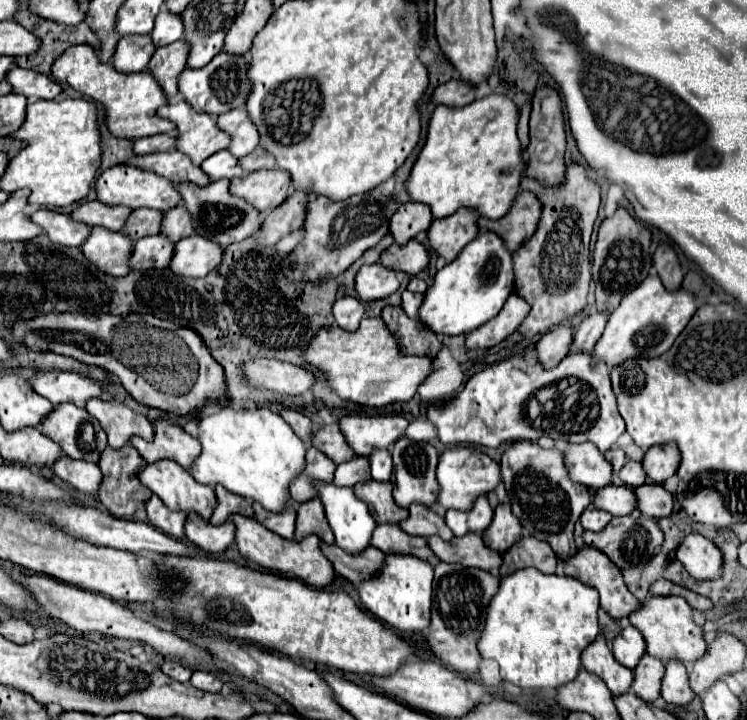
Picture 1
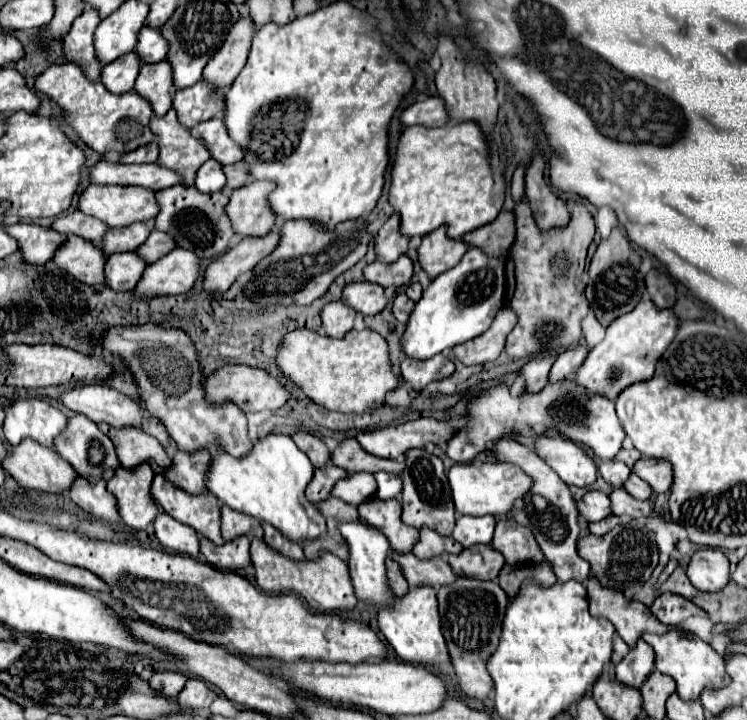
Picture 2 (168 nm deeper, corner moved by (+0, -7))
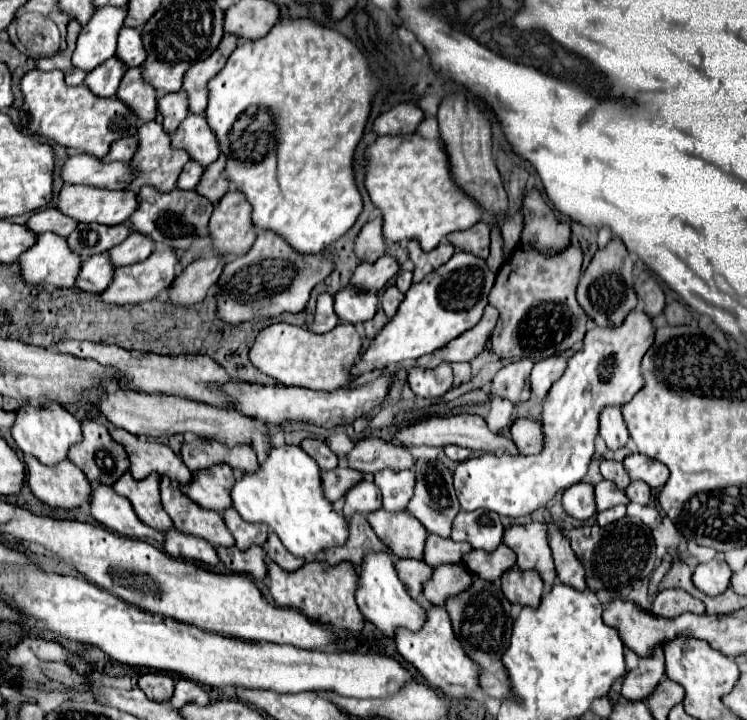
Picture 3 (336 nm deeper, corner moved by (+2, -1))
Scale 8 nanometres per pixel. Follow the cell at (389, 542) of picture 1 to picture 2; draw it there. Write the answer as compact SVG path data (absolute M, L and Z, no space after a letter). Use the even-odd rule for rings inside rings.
M393 550L389 552L389 556L401 566L401 572L403 572L405 580L409 582L409 586L431 584L431 586L437 588L445 582L455 580L451 566L441 556L435 556L435 558L429 558L429 560L419 560L411 552L399 554L399 552L393 552Z

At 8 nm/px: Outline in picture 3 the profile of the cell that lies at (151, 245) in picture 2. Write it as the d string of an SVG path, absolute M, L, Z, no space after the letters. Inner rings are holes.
M129 234L129 238L125 238L125 242L113 246L113 250L107 252L109 260L113 262L115 268L119 266L129 266L135 262L143 262L145 258L149 258L149 254L153 252L153 242L149 242L149 238L145 238L143 234Z

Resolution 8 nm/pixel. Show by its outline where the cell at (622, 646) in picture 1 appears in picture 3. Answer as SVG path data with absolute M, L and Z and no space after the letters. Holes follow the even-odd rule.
M657 650L653 658L641 658L639 666L625 674L621 696L631 702L647 700L663 678L665 678L665 658L663 650Z

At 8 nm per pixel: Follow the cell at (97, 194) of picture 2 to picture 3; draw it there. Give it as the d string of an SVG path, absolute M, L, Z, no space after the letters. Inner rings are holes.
M63 186L57 198L57 210L77 222L115 226L127 222L133 210L137 210L137 192Z

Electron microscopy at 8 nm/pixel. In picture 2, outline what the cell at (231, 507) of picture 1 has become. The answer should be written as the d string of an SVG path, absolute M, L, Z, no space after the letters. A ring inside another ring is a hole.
M227 506L221 508L221 536L223 540L233 540L235 536L239 534L245 534L249 538L261 538L263 536L263 530L261 530L261 524L259 520L247 516L247 514L239 514Z

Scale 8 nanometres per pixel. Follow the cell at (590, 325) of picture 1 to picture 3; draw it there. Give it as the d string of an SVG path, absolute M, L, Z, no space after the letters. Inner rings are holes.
M551 356L545 358L541 362L537 362L531 370L531 394L535 394L537 398L543 398L549 388L553 386L553 382L565 372L567 360L563 356Z

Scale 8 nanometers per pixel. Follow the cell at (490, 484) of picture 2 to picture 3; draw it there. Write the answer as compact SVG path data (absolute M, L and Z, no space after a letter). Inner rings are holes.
M633 310L625 322L617 328L595 328L585 334L581 350L577 350L563 372L563 376L551 386L547 400L543 404L543 416L541 416L541 428L543 428L543 450L535 456L497 456L497 454L481 454L475 458L469 458L461 462L455 468L453 480L455 490L461 502L463 510L493 510L501 516L527 516L539 508L543 508L559 490L565 490L587 474L591 458L595 454L595 436L599 432L599 414L605 406L623 406L627 404L633 394L643 386L643 378L639 372L639 362L645 354L645 350L653 344L655 328L651 324L651 318L647 318L645 312Z

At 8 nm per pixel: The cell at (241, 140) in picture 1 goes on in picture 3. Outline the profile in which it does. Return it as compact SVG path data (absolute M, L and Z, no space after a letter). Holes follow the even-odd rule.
M191 114L179 124L173 134L173 148L185 150L201 166L209 166L219 156L217 138L201 114Z

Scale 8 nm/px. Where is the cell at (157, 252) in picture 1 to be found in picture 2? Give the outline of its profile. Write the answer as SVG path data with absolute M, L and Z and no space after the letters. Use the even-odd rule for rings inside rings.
M123 252L107 258L107 286L119 292L133 290L141 280L147 262L137 252Z

